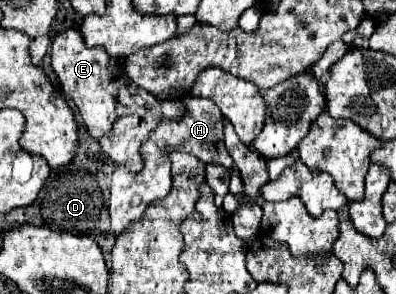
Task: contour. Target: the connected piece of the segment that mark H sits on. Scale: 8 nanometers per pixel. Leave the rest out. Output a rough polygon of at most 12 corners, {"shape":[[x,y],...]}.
{"shape":[[184,96],[142,144],[144,168],[110,176],[114,236],[172,186],[168,154],[182,148],[232,168],[220,110]]}

